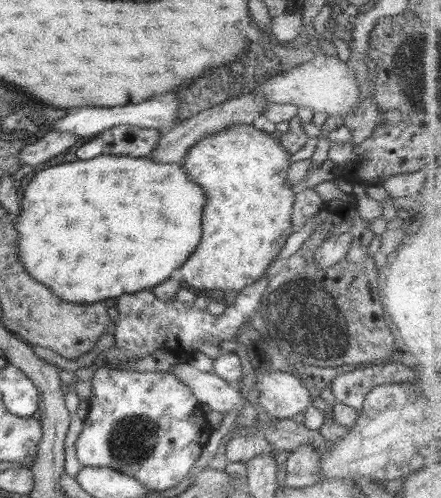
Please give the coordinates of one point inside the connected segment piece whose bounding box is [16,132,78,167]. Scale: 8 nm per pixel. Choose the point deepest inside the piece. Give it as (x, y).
(31, 154)

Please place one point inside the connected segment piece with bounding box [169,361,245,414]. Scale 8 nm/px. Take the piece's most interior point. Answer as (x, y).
(220, 396)

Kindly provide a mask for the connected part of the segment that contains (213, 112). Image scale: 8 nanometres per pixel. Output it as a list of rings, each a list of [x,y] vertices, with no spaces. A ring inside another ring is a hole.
[[[252,91],[251,93],[228,99],[214,108],[209,108],[209,110],[203,110],[202,112],[181,121],[177,126],[173,124],[169,130],[162,132],[161,136],[157,139],[151,154],[149,154],[149,158],[155,162],[162,162],[163,164],[178,163],[179,160],[185,156],[188,148],[194,142],[197,142],[197,139],[211,133],[219,132],[230,124],[243,123],[251,125],[253,118],[258,117],[265,112],[267,105],[265,100],[260,96],[256,96],[254,91]]]

